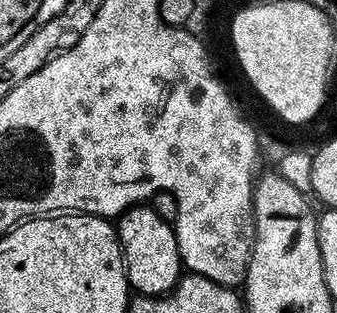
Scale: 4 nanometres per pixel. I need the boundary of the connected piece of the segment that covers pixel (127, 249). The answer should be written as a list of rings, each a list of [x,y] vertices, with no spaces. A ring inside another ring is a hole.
[[[143,204],[125,210],[117,219],[116,229],[131,291],[151,296],[169,294],[184,274],[175,227],[162,220],[151,206]]]

